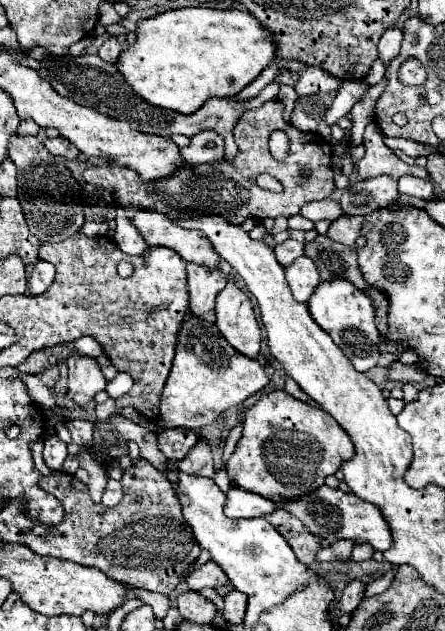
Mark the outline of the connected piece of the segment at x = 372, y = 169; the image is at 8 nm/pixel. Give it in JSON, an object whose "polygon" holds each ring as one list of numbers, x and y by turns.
{"polygon":[[372,121,366,125,366,131,364,131,364,147,366,147,366,155,358,161,358,167,356,167,362,179,370,179,376,175,390,175,396,179,402,175,416,175,416,177,428,175,424,167,418,167,418,165,410,167,404,161,400,161,396,153,386,147,384,133]]}

